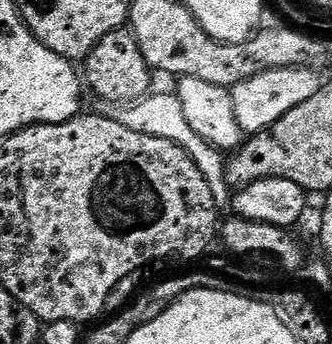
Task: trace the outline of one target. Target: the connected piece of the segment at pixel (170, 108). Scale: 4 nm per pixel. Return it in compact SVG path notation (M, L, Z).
M151 91L136 101L106 103L101 107L103 109L100 109L100 113L103 117L112 119L116 123L124 123L124 127L128 127L132 131L140 131L140 135L168 139L180 146L192 159L192 163L196 163L196 167L200 167L200 175L204 175L204 179L208 179L208 187L212 187L212 199L216 199L219 210L226 211L226 209L231 208L232 187L226 181L226 161L223 150L212 148L208 143L204 143L204 139L200 139L200 135L196 135L196 131L192 131L192 127L180 107L180 99L177 95L173 92L157 93L157 91Z

